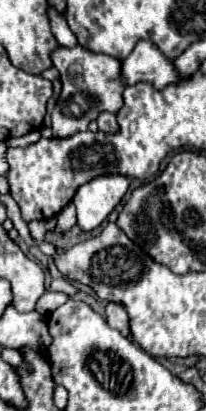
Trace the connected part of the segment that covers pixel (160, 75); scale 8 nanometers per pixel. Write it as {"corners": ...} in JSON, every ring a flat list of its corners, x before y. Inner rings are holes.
{"corners":[[142,40,122,62,122,80,126,84,152,82,154,88,164,88,166,84,178,84,184,76,178,74,174,60,164,56,156,44]]}

